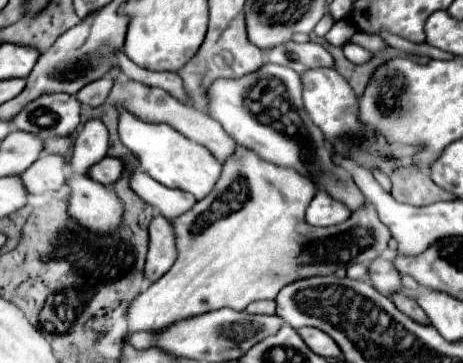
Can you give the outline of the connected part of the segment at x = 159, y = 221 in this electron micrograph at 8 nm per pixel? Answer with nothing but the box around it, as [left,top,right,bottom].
[144,216,176,282]

